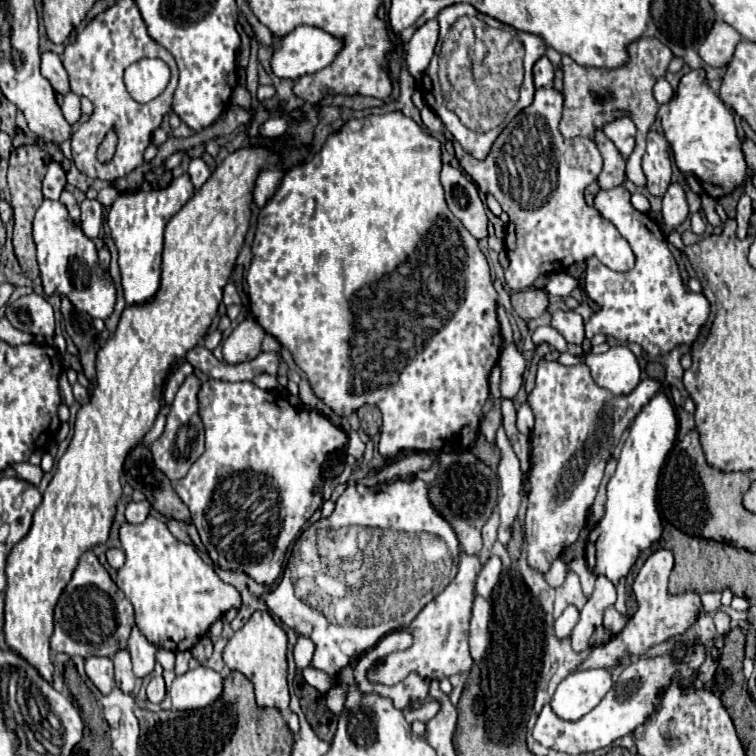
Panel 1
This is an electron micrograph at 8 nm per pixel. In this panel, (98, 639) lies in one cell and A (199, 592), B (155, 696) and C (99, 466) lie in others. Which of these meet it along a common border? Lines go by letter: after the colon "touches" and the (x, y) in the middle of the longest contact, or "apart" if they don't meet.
A: touches (127, 599)
B: apart
C: touches (61, 594)

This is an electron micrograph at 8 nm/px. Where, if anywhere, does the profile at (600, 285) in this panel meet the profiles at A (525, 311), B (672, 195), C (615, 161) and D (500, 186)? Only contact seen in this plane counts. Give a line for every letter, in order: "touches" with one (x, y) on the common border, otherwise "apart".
A: apart
B: touches (662, 229)
C: touches (611, 188)
D: touches (623, 237)

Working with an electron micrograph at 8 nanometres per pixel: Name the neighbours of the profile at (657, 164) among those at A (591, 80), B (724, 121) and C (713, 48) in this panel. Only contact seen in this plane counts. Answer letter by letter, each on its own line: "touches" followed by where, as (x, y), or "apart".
A: touches (642, 157)
B: touches (667, 143)
C: apart

